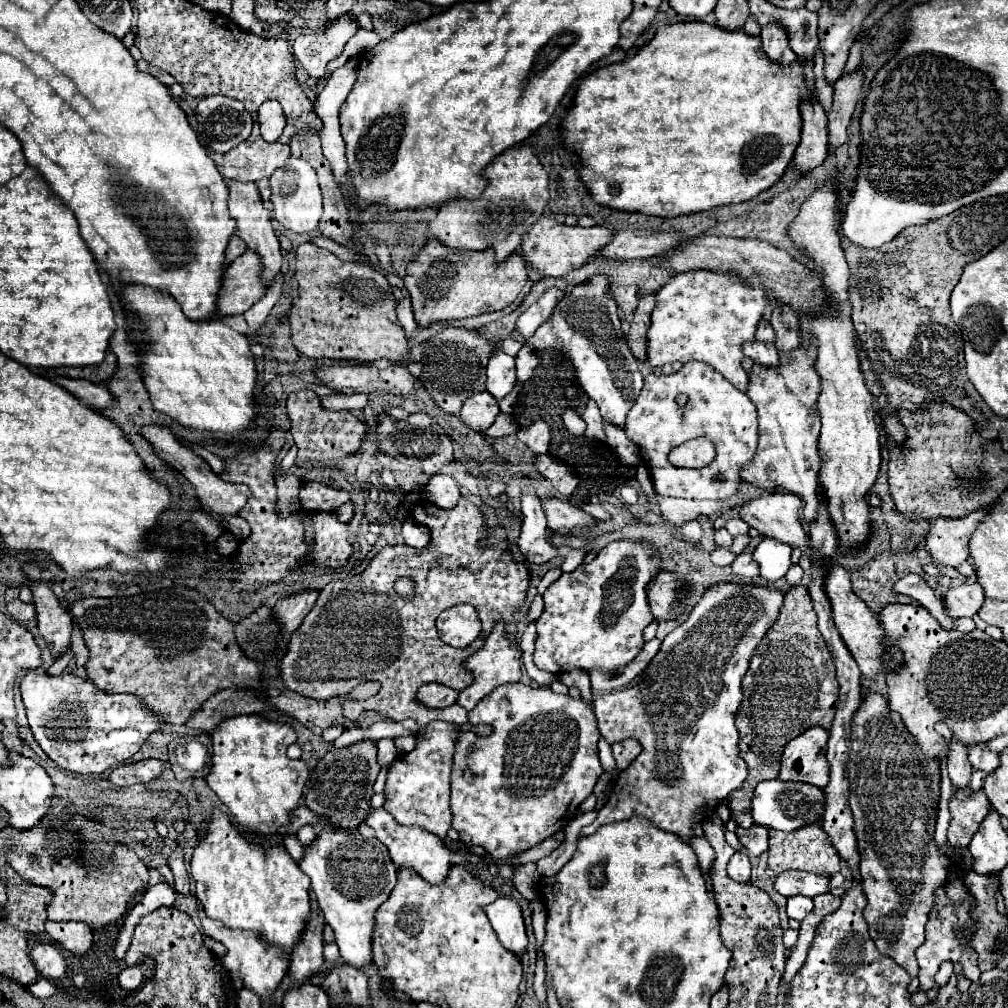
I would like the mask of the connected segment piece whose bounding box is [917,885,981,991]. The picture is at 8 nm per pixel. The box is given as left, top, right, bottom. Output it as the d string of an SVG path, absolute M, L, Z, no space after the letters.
M943 885L935 891L935 907L931 909L931 913L929 913L929 923L927 923L927 939L925 939L925 943L917 949L917 961L919 961L919 989L921 991L929 991L933 985L935 985L935 973L937 973L937 969L939 969L939 965L943 963L943 961L953 961L953 963L961 963L963 965L963 975L965 977L969 977L971 981L975 981L979 975L981 975L981 971L979 971L979 967L977 967L977 953L967 945L967 941L959 941L959 939L955 939L955 935L953 935L953 927L965 927L965 925L969 925L969 929L973 929L971 927L971 919L969 919L969 909L971 909L971 903L973 903L973 899L969 897L969 899L965 899L963 903L953 903L953 901L949 901L947 899L947 895L945 895L945 891L943 891Z

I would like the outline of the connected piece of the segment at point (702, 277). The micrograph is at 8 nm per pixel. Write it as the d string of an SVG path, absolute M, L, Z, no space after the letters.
M707 271L677 273L657 291L657 305L651 313L651 329L647 333L647 359L651 367L675 361L705 361L739 391L745 391L749 375L741 365L745 359L743 341L755 341L755 331L767 305L769 299L765 293L749 285L739 285L739 281L731 281L729 277Z

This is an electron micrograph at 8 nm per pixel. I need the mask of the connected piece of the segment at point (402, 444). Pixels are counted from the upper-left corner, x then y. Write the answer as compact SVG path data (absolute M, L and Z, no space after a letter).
M411 413L407 419L393 419L389 415L383 415L379 417L379 427L377 427L377 433L379 433L379 451L383 453L389 453L393 457L407 457L411 459L411 463L415 467L421 467L421 471L425 475L433 475L433 473L439 473L441 467L453 459L453 445L451 445L451 439L445 435L445 431L437 425L435 419L431 419L429 415L421 415L421 413Z

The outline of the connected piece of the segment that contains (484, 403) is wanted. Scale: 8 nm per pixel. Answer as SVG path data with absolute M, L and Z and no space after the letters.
M481 391L469 397L463 403L461 413L459 413L461 421L475 431L487 431L497 415L499 415L499 403L487 391Z

